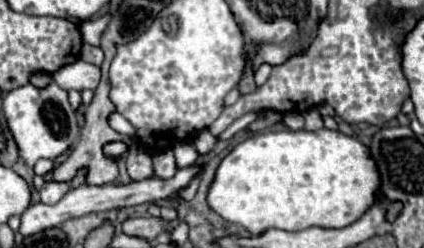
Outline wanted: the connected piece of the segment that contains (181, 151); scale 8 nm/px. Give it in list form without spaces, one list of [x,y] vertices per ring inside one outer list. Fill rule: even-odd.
[[[189,139],[179,141],[177,145],[173,145],[173,153],[175,153],[179,169],[191,167],[195,163],[195,159],[197,159],[197,149],[195,149],[193,141],[189,141]]]

